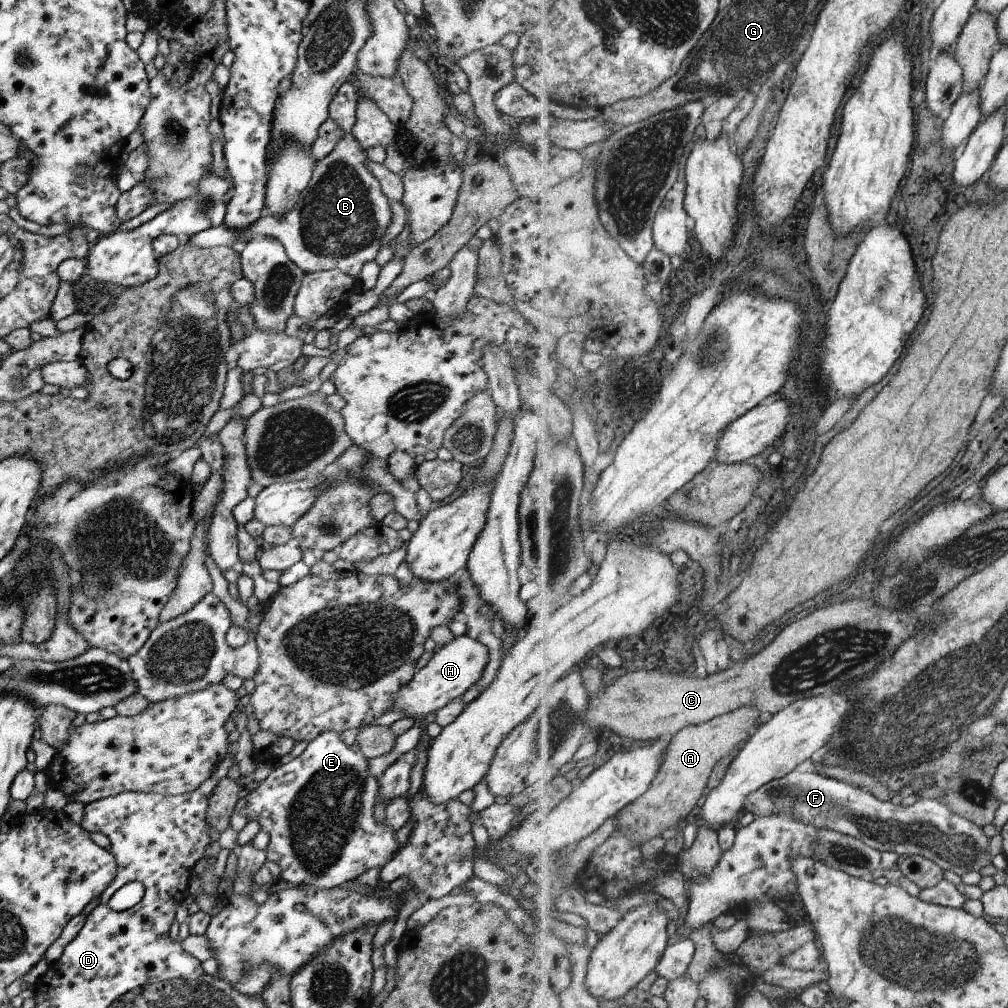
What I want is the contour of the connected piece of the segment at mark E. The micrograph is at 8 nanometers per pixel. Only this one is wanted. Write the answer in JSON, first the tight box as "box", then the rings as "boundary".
{"box":[242,730,396,889],"boundary":[[[323,730],[305,747],[299,756],[280,764],[247,794],[242,815],[257,821],[259,828],[267,832],[269,842],[264,853],[266,860],[280,868],[280,877],[293,886],[309,886],[317,889],[347,887],[358,874],[380,864],[381,868],[396,853],[395,831],[383,822],[375,822],[373,806],[377,796],[377,780],[367,772],[367,759],[356,749],[339,740],[340,733]]]}

